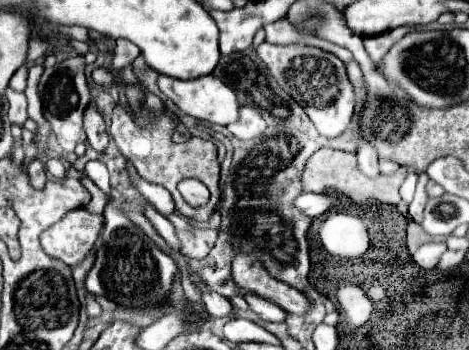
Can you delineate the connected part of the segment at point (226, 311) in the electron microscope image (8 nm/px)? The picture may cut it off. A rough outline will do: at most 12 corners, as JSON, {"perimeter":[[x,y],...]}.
{"perimeter":[[203,287],[205,311],[213,319],[229,317],[227,297]]}

